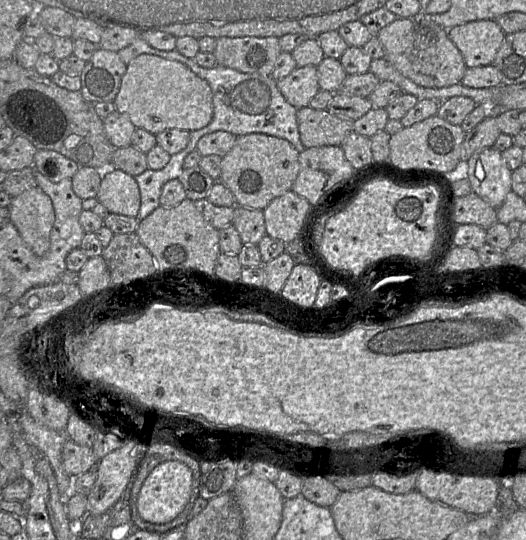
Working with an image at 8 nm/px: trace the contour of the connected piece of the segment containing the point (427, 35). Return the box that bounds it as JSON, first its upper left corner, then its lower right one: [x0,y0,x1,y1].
[376,16,466,88]

